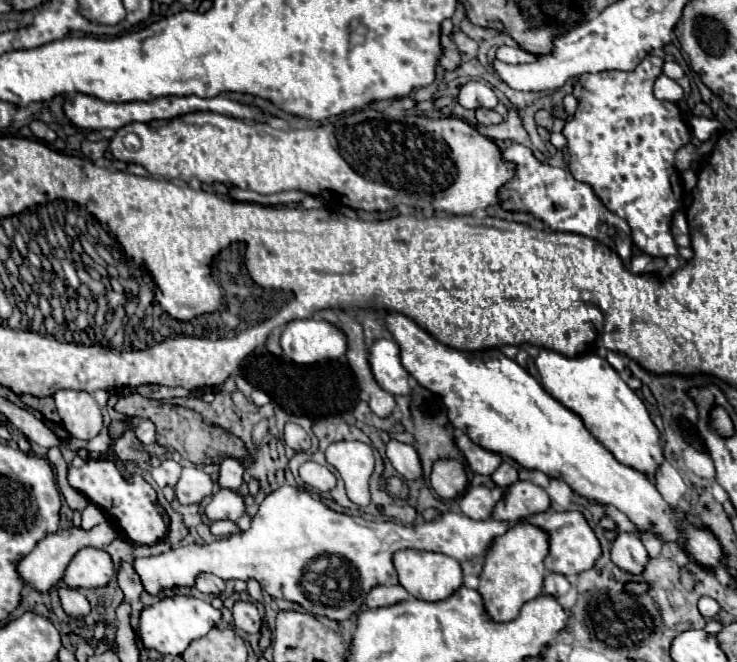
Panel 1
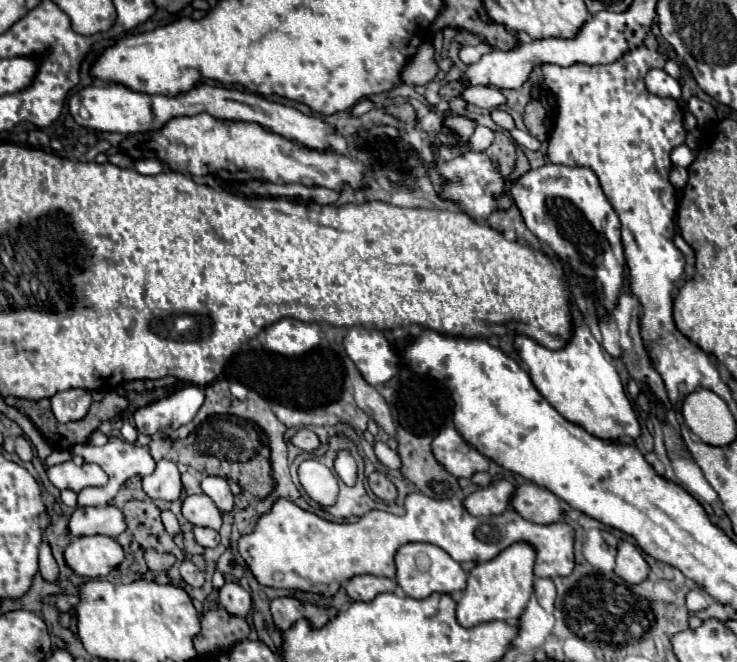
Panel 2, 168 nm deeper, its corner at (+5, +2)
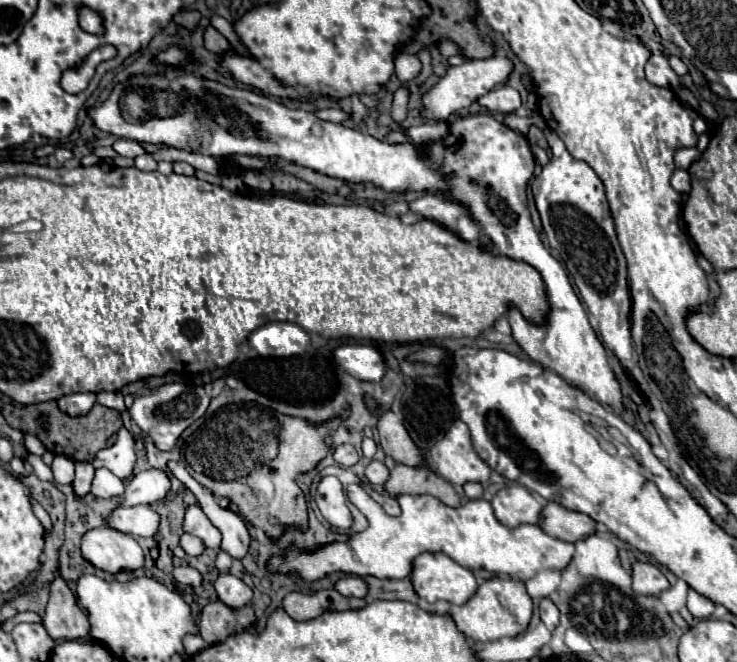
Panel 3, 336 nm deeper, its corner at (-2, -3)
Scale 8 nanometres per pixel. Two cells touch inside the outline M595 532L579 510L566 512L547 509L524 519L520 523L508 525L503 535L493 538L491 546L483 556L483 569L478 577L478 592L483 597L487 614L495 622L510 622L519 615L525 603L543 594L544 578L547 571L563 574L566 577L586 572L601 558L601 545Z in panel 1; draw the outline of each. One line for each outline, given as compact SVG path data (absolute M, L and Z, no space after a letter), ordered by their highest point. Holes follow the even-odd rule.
M547 509L526 518L522 523L539 525L540 528L549 533L549 552L544 561L547 571L563 574L566 577L586 572L594 566L595 562L601 558L601 545L595 536L595 532L587 523L587 520L579 510L568 510L566 512L552 511Z
M529 522L508 525L503 535L493 538L483 556L483 569L478 577L478 592L483 597L487 614L492 620L510 622L519 615L525 603L543 594L547 573L544 561L549 548L549 533Z

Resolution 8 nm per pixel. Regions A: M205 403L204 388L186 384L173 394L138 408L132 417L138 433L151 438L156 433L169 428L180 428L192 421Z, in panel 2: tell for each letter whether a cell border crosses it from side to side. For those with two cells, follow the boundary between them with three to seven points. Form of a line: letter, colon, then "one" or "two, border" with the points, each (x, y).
A: one

